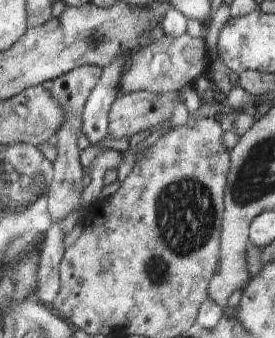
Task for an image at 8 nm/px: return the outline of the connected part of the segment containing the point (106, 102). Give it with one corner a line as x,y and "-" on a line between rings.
130,52
121,54
102,70
98,83
90,92
83,107
81,133
84,133
91,146
96,146
108,135
109,111
118,97
119,77
123,61

